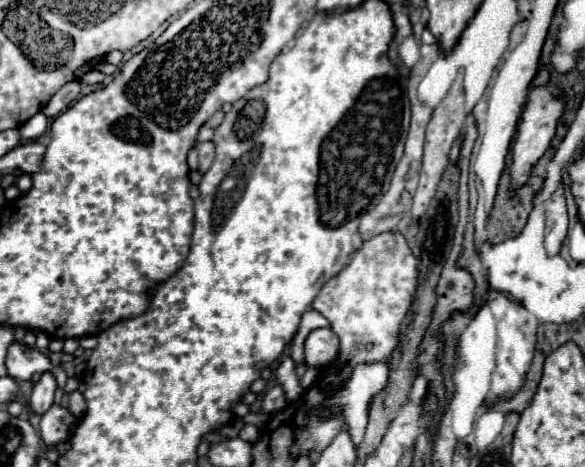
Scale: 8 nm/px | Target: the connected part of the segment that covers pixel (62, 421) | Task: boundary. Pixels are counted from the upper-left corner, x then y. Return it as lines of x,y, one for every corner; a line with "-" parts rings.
53,404
39,422
39,432
41,438
45,440
45,444
59,444
63,440
67,440
75,428
75,416
61,408
59,404

